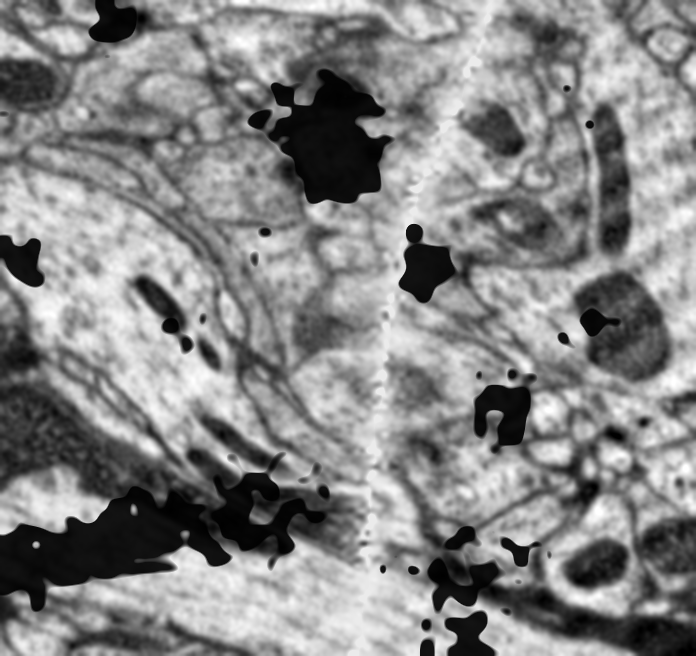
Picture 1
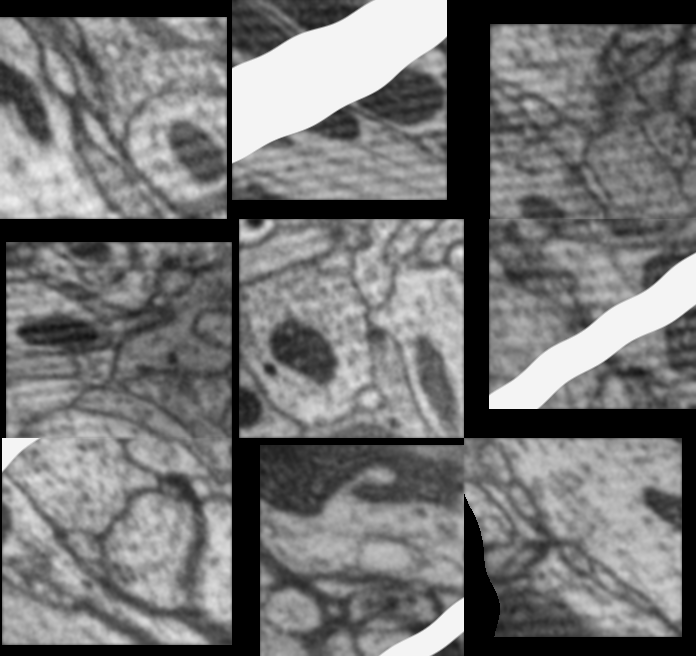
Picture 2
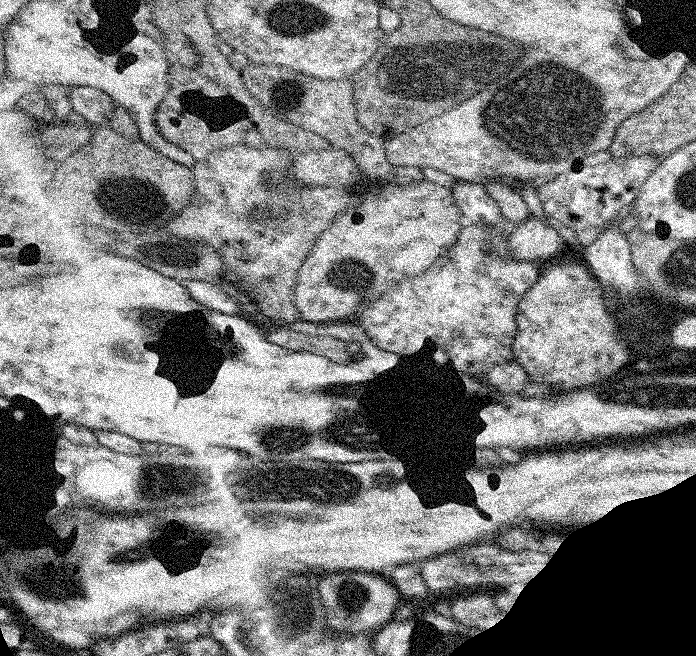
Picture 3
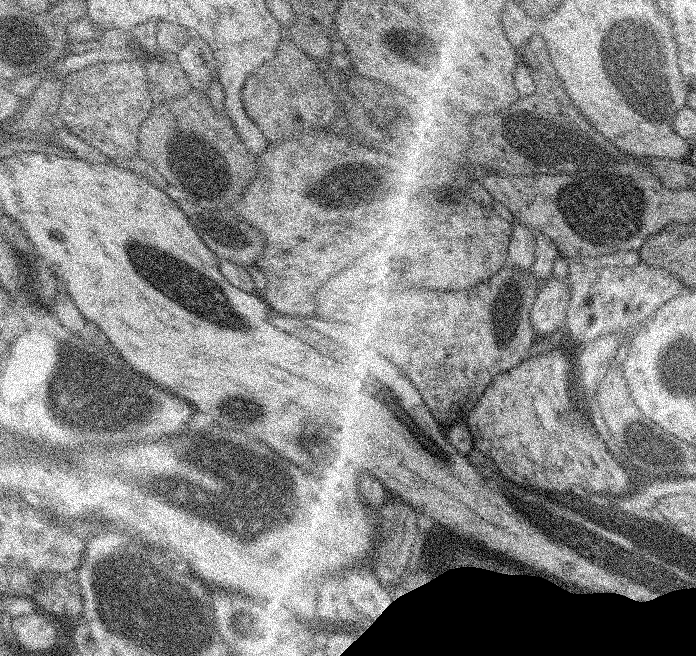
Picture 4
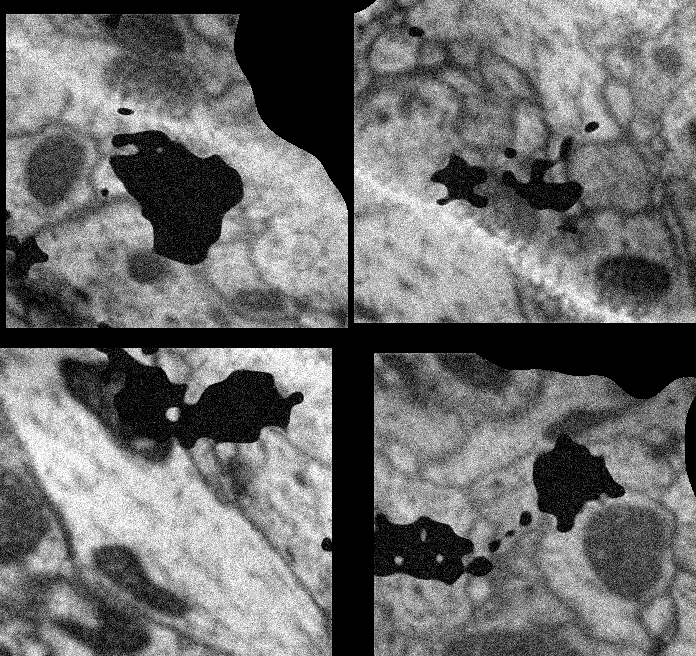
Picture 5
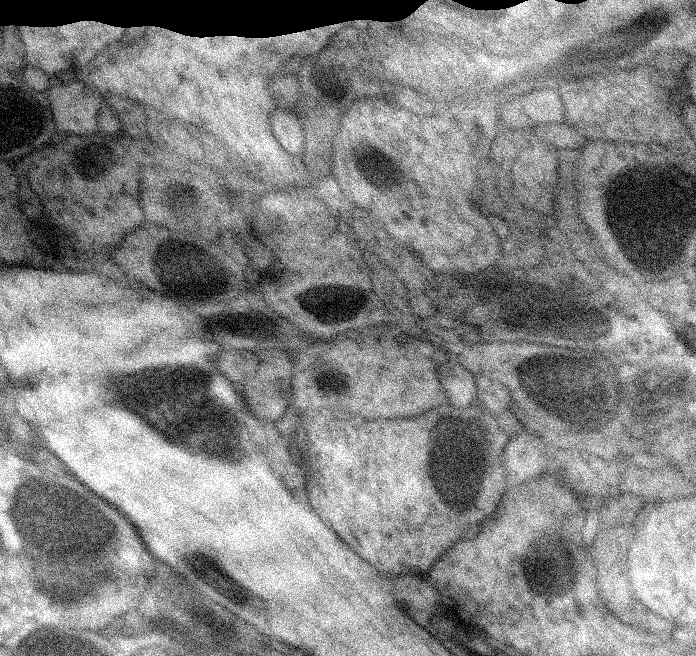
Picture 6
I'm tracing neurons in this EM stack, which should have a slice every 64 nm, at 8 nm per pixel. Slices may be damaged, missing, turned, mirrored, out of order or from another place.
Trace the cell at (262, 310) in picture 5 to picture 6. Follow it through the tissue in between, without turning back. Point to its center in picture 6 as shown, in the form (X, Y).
(610, 550)

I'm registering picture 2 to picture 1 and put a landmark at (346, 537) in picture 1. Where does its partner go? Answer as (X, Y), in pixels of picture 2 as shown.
(403, 107)

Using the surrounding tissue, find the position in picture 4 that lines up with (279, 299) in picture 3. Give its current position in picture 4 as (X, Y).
(294, 295)

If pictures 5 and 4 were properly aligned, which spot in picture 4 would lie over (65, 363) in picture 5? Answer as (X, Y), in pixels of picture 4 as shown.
(138, 245)

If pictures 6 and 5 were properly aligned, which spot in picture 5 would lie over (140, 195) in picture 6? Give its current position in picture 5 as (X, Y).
(462, 123)

